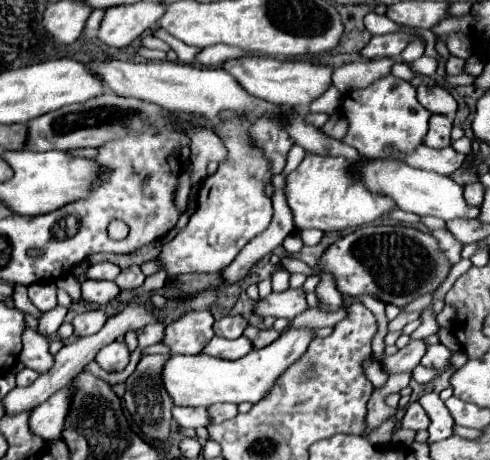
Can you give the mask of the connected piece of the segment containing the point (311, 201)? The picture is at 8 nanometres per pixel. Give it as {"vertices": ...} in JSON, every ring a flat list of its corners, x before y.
{"vertices":[[306,154,302,164,286,176,284,196,294,214,296,230,318,228,324,232,338,232,376,222,382,214,396,208,390,198,368,192,362,182,356,184,356,180,352,180,350,176,350,162,342,156,332,158]]}

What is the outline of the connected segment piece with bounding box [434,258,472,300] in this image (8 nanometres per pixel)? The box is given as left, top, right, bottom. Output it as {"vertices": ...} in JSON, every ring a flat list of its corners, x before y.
{"vertices":[[461,258,461,260,454,265,446,280,441,284,441,286,436,290,434,294,434,300,444,298,448,290,453,286,455,281,462,275,464,272,468,271,472,266,470,259]]}

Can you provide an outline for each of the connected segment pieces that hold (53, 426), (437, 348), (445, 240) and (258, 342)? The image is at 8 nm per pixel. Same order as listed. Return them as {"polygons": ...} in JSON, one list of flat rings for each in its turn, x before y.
{"polygons":[[[62,388,54,396,50,396,44,404,40,404,40,408,36,408,28,418,30,430,46,442,60,438,64,418,70,406,70,396,72,396,72,390]],[[434,344,426,348,426,354,422,358,422,366,430,366,430,368,442,368,446,366,450,360,450,350,442,344]],[[448,228,436,230,436,232,432,232,432,234,438,238,440,248,442,248,442,252,446,254,446,258,450,260,450,264,456,264,456,262,460,260,460,252,462,252,464,244,462,244,460,240,456,240]],[[248,326,248,328,244,330,244,336,252,342,254,348,264,348,264,346,272,344,272,342,280,336,280,332,276,332,274,328,272,328,272,330,260,330,260,328]]]}

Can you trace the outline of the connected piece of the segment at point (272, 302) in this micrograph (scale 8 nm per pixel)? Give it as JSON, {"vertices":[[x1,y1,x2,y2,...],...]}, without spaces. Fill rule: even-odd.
{"vertices":[[302,288,298,290,286,290,286,292,272,292,268,298,258,300,254,306,254,314,260,318,274,316,274,318,288,318,292,320,300,312,308,308,306,304,306,294]]}

